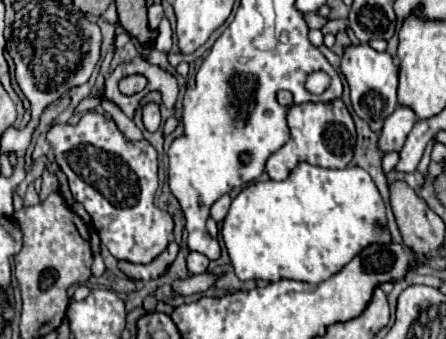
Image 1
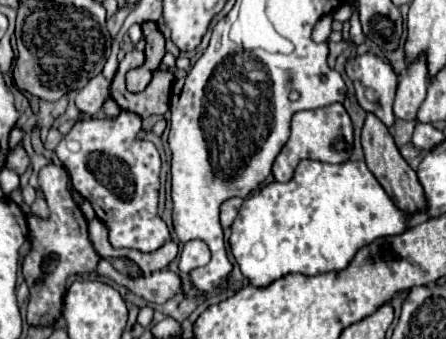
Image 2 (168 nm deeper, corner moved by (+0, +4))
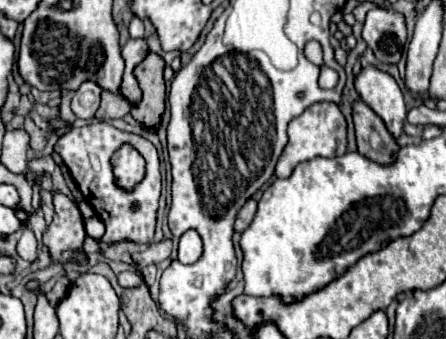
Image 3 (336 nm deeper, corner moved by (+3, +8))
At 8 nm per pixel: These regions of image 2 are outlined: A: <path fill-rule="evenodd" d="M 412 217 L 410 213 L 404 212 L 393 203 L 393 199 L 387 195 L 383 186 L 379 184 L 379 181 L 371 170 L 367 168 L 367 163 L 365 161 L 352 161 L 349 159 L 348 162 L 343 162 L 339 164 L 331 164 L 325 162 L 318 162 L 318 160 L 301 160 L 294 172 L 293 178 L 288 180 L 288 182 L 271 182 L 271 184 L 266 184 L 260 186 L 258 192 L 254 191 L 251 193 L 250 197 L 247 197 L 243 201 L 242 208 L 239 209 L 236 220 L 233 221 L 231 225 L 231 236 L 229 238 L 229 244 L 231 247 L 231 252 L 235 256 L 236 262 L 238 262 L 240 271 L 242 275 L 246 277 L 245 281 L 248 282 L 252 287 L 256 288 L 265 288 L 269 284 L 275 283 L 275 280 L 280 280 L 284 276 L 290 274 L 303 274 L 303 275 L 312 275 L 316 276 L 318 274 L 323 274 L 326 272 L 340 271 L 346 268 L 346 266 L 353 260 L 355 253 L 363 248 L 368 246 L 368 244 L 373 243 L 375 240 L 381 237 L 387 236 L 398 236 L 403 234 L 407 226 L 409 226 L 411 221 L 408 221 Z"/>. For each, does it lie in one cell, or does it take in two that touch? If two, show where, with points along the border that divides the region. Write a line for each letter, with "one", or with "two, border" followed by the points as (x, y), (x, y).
A: one

